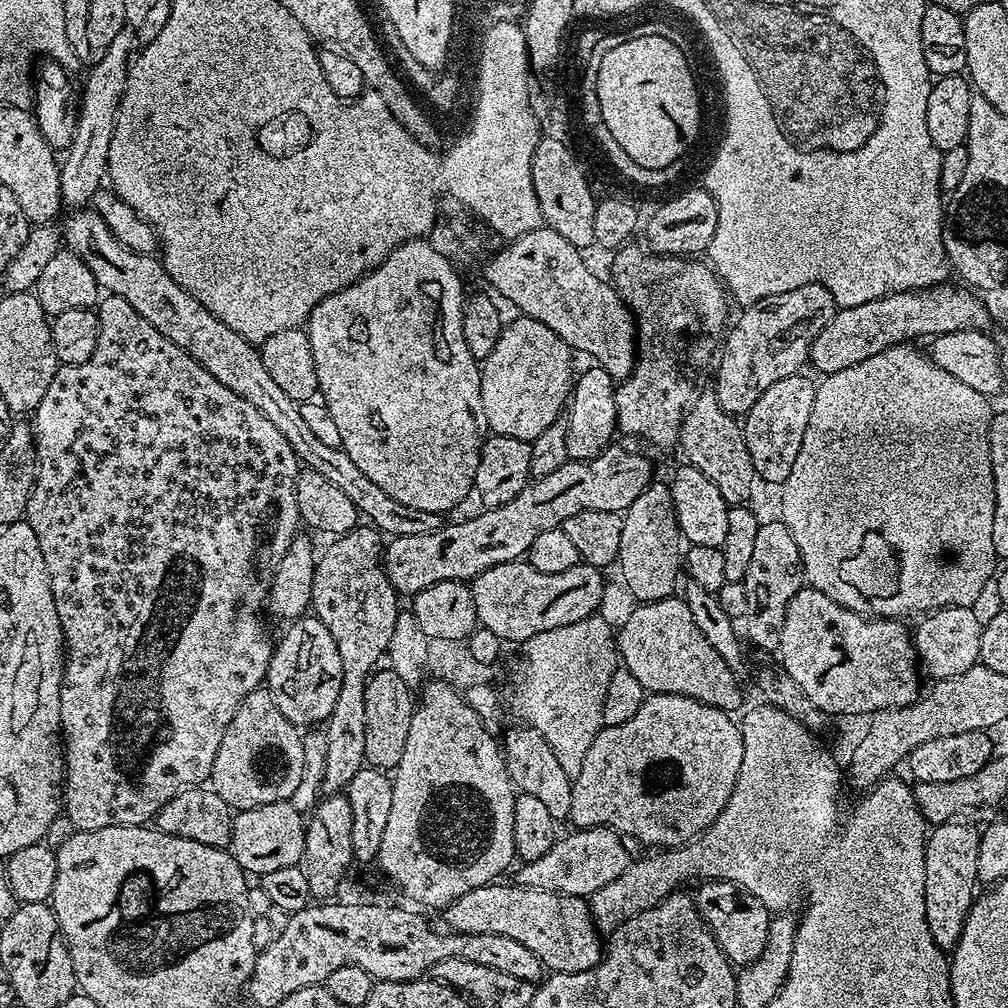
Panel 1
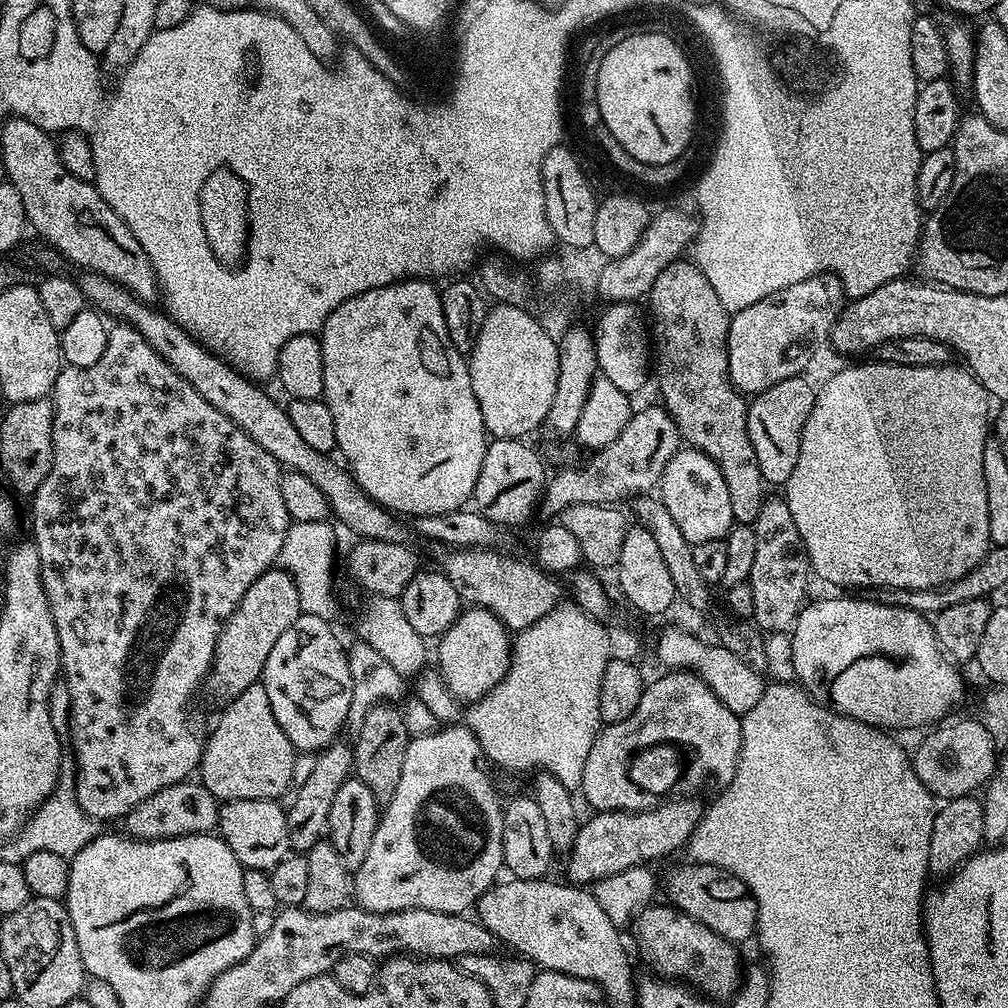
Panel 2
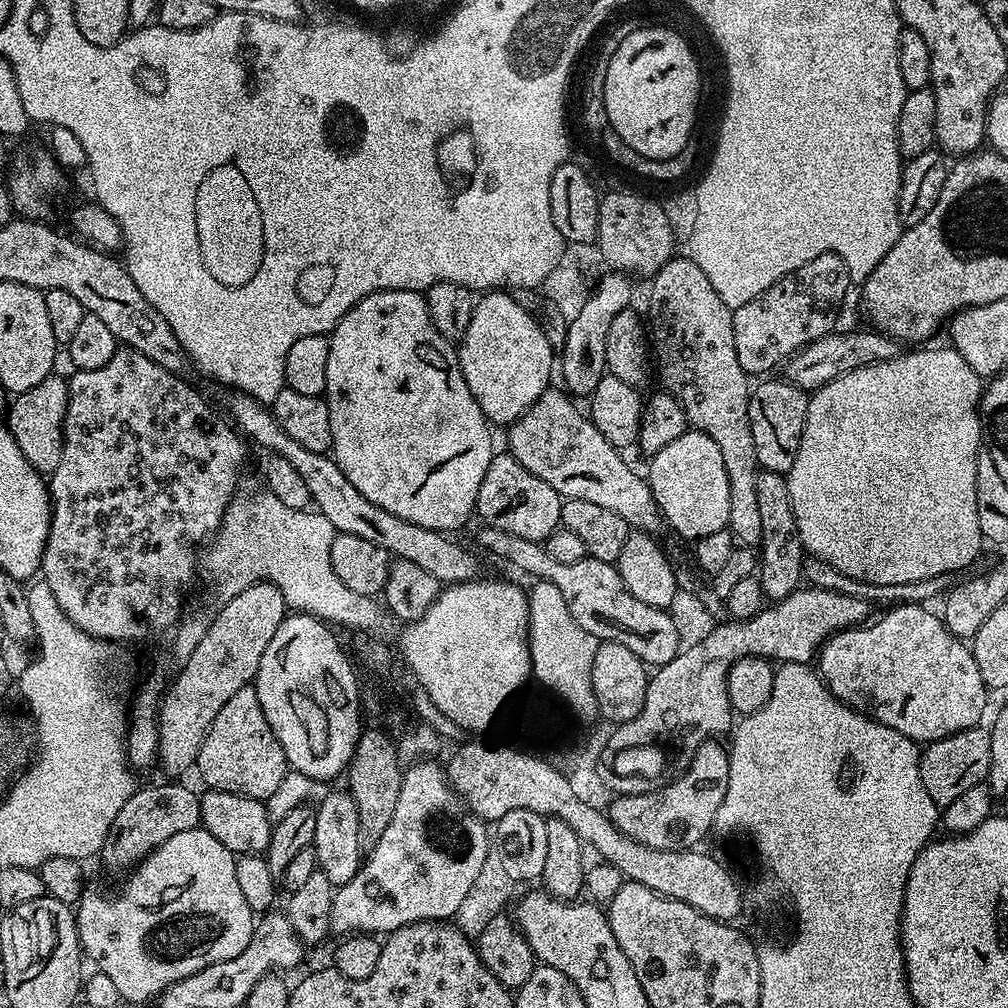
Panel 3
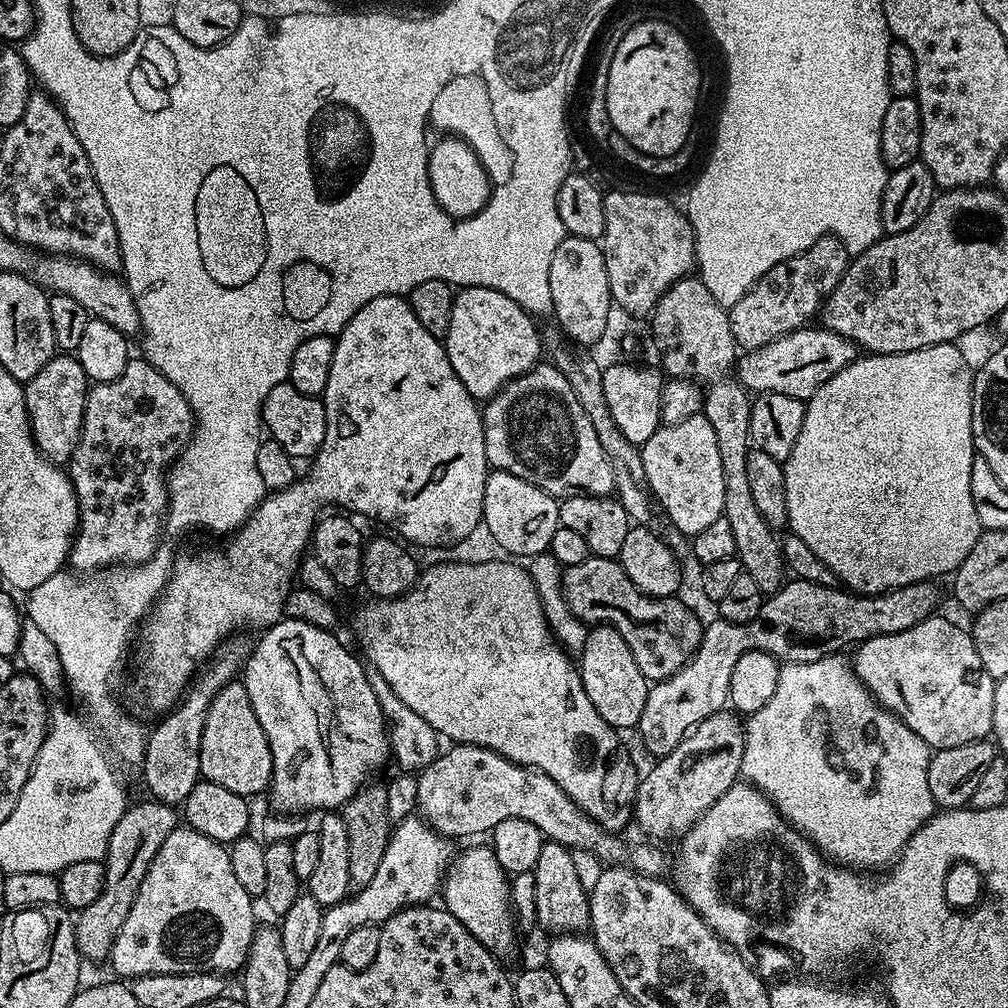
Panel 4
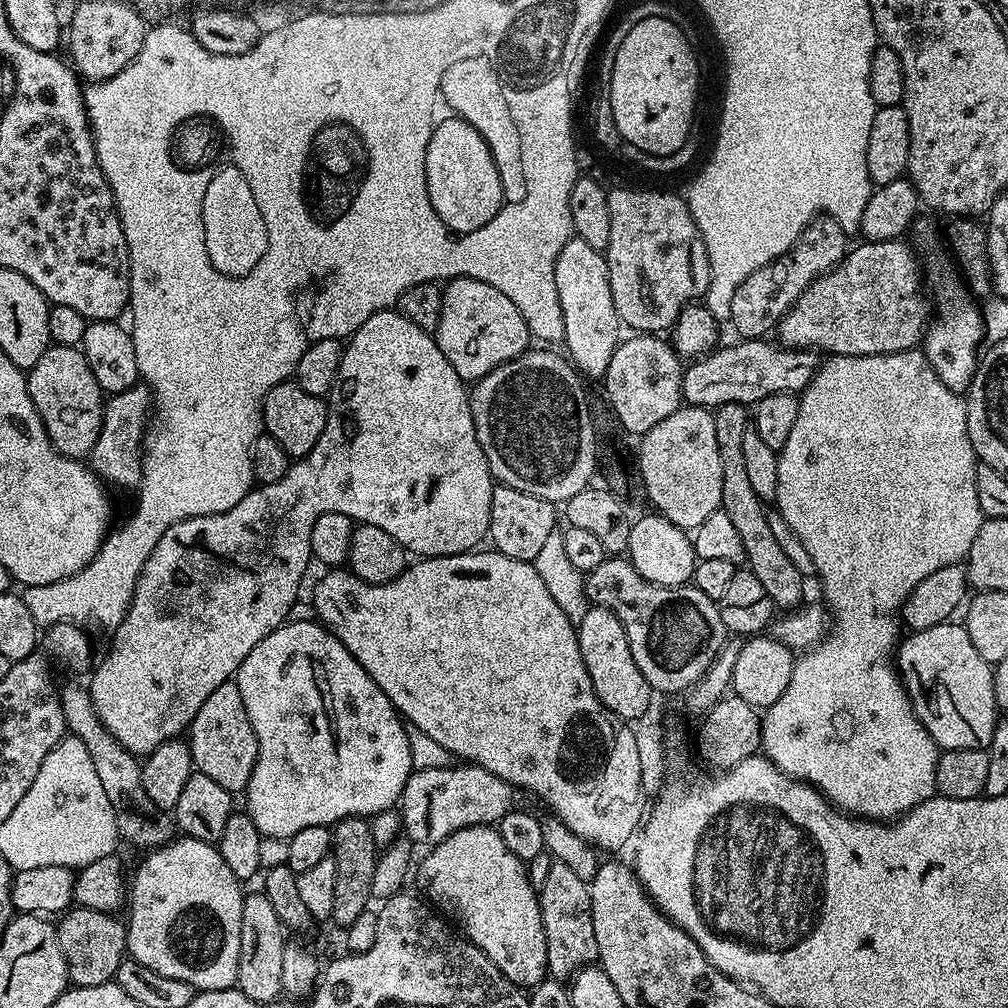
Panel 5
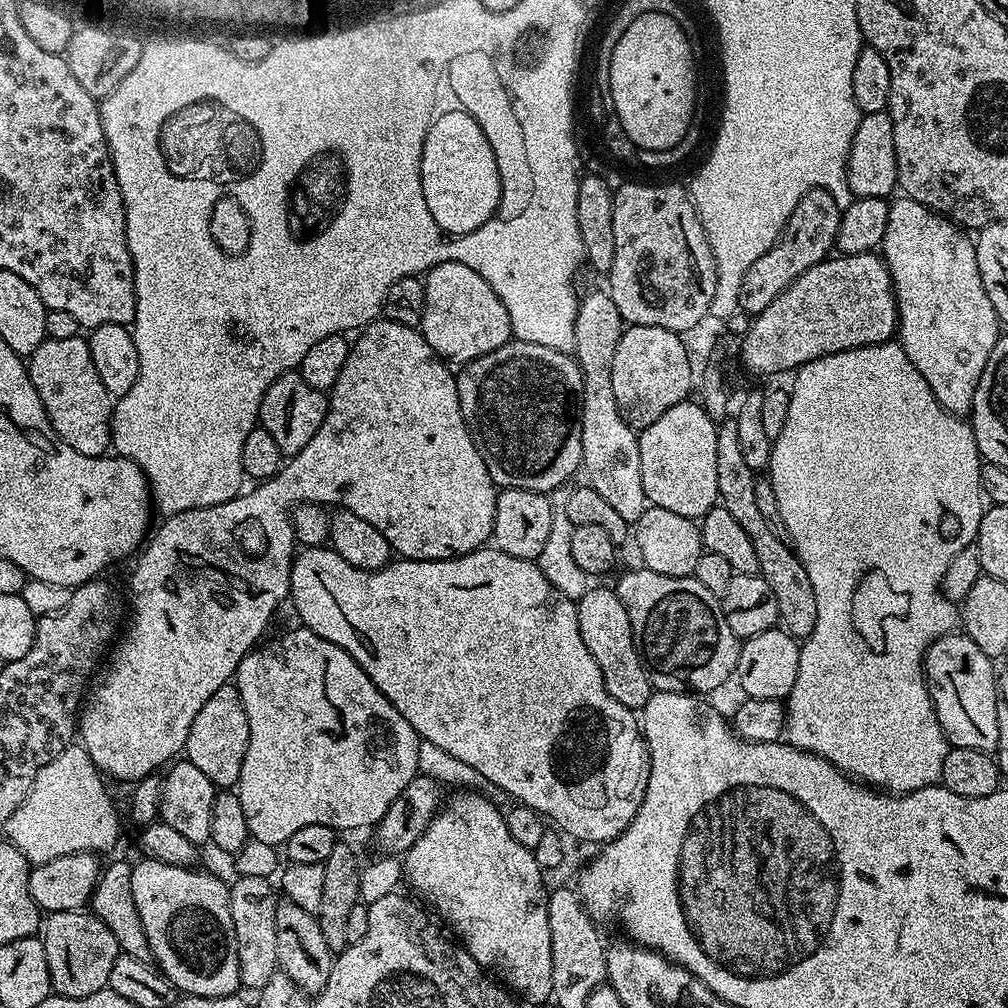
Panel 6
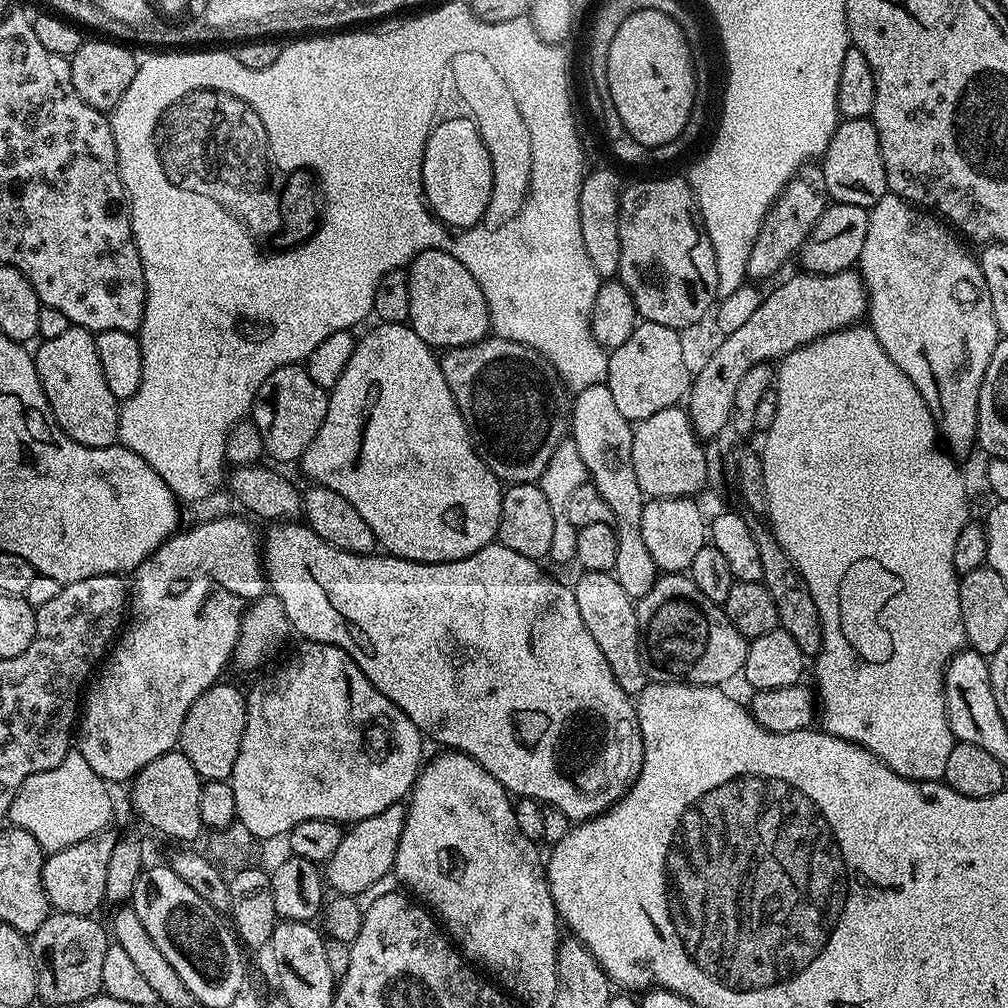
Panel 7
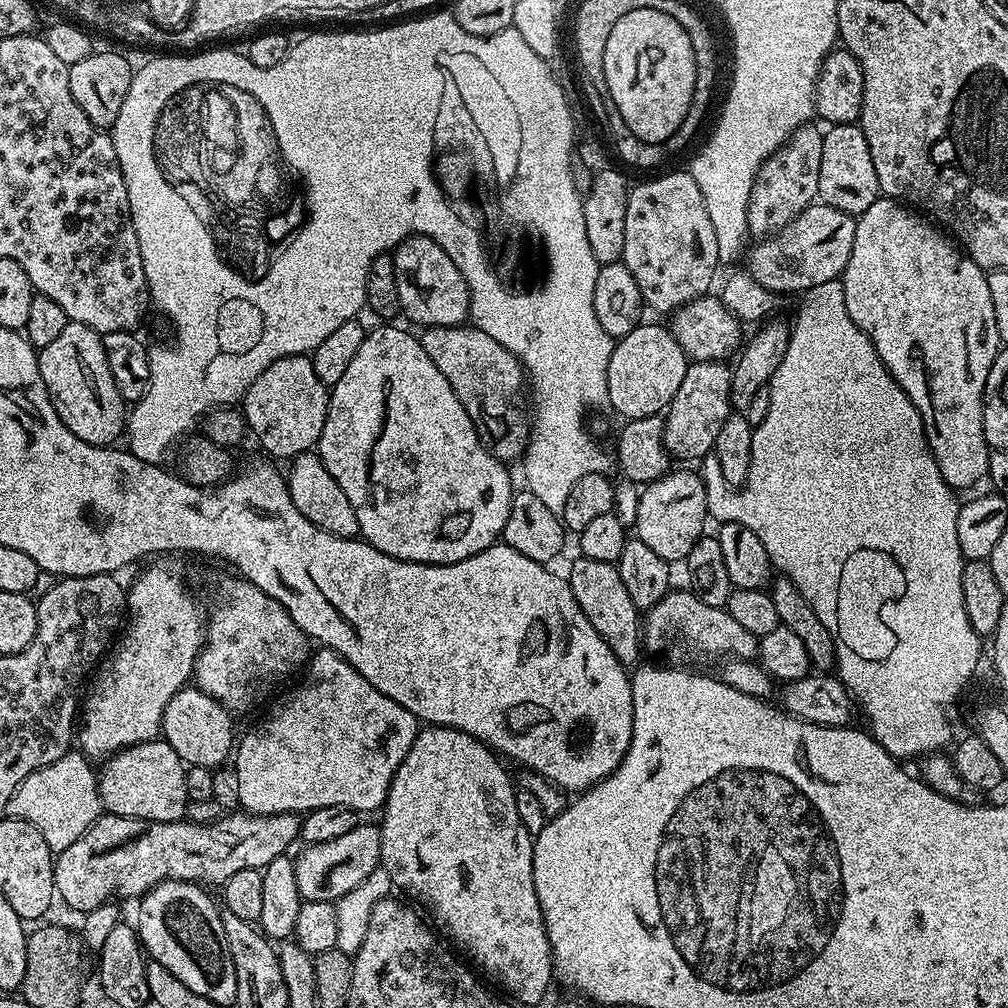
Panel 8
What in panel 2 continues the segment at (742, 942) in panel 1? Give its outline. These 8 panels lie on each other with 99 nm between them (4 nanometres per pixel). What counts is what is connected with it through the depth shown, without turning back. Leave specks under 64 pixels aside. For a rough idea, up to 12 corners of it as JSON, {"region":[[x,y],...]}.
{"region":[[683,862],[671,907],[733,942],[752,940],[758,906],[734,874]]}

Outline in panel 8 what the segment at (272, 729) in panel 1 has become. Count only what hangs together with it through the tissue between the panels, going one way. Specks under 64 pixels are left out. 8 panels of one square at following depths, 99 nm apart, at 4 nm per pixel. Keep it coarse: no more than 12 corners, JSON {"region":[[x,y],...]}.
{"region":[[201,688],[166,702],[160,730],[185,765],[234,752],[233,713]]}

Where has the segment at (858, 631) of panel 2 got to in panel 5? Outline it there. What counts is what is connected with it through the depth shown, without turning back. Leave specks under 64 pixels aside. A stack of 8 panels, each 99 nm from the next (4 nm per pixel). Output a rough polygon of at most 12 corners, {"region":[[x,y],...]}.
{"region":[[960,622],[901,639],[894,664],[936,747],[984,748],[993,665]]}

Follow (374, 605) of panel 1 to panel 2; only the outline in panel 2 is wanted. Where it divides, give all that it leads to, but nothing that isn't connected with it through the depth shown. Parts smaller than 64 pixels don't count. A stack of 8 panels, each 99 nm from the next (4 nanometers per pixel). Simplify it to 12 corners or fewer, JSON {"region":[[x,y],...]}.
{"region":[[352,744],[315,753],[287,805],[288,846],[307,854],[354,772]]}

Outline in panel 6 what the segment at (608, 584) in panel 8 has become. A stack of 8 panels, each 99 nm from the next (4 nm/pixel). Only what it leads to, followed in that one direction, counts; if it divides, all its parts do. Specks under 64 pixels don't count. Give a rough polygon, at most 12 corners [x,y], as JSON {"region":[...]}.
{"region":[[611,587],[575,601],[582,642],[614,702],[644,709],[654,689],[626,606]]}

